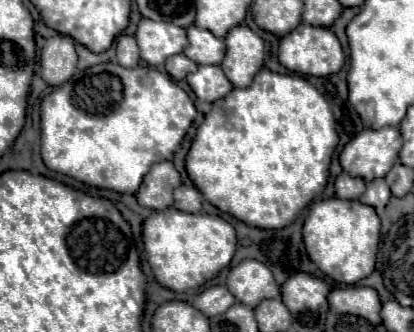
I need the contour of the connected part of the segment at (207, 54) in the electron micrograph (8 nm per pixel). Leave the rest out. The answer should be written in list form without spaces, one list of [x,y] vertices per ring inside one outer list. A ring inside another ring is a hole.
[[[196,26],[186,28],[188,32],[188,46],[184,48],[184,54],[194,60],[196,64],[220,64],[226,46],[222,38],[216,38],[210,30],[202,30]]]

